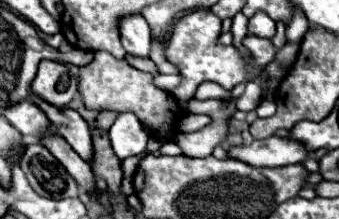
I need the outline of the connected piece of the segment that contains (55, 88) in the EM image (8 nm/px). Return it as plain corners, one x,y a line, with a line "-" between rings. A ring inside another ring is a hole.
42,60
32,82
32,94
56,108
64,108
76,94
76,78
66,74
64,66
62,62

